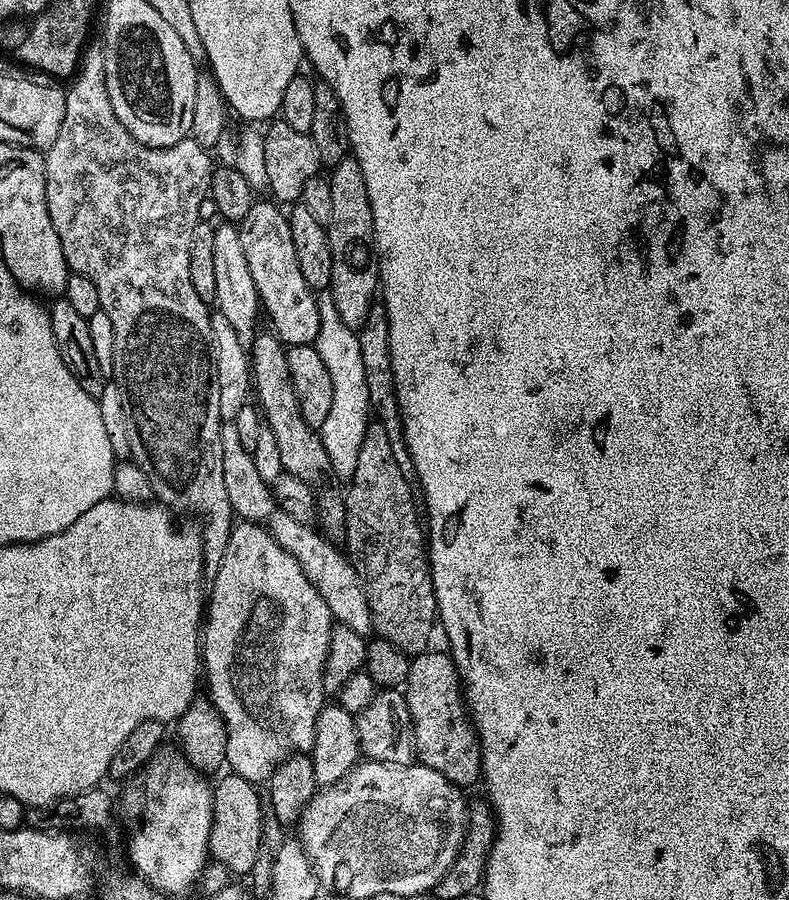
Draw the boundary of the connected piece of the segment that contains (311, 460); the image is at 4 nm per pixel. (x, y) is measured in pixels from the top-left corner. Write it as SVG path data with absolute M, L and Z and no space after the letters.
M257 331L250 345L250 361L254 400L262 413L263 423L270 430L270 434L274 434L284 471L305 480L310 486L315 485L319 476L327 477L331 473L330 457L326 455L326 446L322 446L319 431L311 428L306 418L302 418L302 410L298 410L298 396L294 394L294 382L290 382L290 366L285 345L280 343L275 332Z

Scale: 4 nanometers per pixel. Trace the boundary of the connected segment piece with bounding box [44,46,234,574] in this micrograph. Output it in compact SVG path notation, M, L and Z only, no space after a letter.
M85 47L80 67L76 69L74 79L71 81L73 84L67 85L64 93L66 118L62 118L62 130L58 130L58 138L54 138L54 146L46 150L44 158L46 210L50 210L50 222L54 222L54 230L58 234L58 242L62 242L62 254L66 254L69 269L90 278L90 282L94 282L94 287L98 290L100 311L106 314L106 318L110 318L114 326L112 376L130 405L130 420L134 425L135 435L136 432L140 435L140 440L138 438L132 440L131 459L149 476L152 495L163 507L175 510L177 513L178 511L193 512L197 516L195 519L202 525L204 538L204 571L214 574L222 562L222 554L226 554L226 542L230 542L230 534L234 527L234 513L230 506L230 498L226 498L226 481L222 478L222 442L220 441L222 421L218 410L216 365L212 362L212 316L210 311L208 312L209 305L202 298L198 298L198 293L190 283L190 238L194 238L194 226L202 220L200 207L209 199L208 187L212 181L214 160L209 149L198 146L198 142L190 138L169 148L151 148L138 142L138 138L134 138L134 134L130 134L130 130L126 130L126 126L118 122L118 114L114 114L114 106L110 106L110 94L106 94L106 58L103 47L92 47Z

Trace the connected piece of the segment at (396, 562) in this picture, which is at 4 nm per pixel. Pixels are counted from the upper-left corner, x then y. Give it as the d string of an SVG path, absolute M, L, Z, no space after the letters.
M378 422L369 423L362 438L362 446L358 446L358 466L347 488L348 492L343 493L346 510L343 543L348 544L347 551L356 565L356 571L360 573L360 581L364 583L366 602L372 615L372 632L379 639L392 643L409 658L429 651L431 644L428 643L432 640L432 627L437 627L438 613L436 591L428 567L426 532L422 527L421 513L420 516L416 513L418 500L417 497L416 500L412 497L413 485L408 484L406 478L402 478L402 470L398 470L394 450L390 450L390 438Z

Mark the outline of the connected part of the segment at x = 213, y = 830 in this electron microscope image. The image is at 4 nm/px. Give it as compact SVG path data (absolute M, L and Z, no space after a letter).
M227 774L220 781L215 781L212 790L212 825L210 826L209 857L215 863L228 868L229 873L247 877L257 857L258 842L262 833L262 796L257 785L246 778Z

